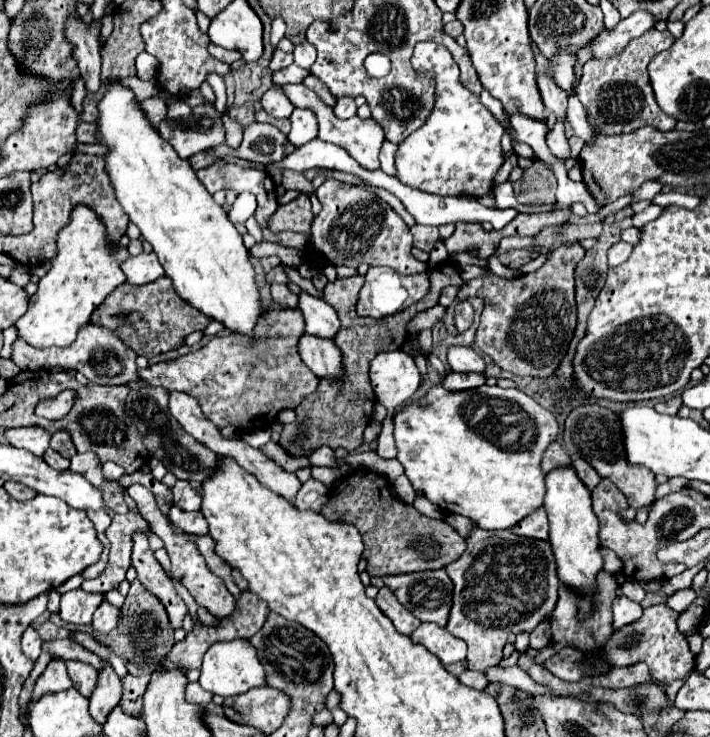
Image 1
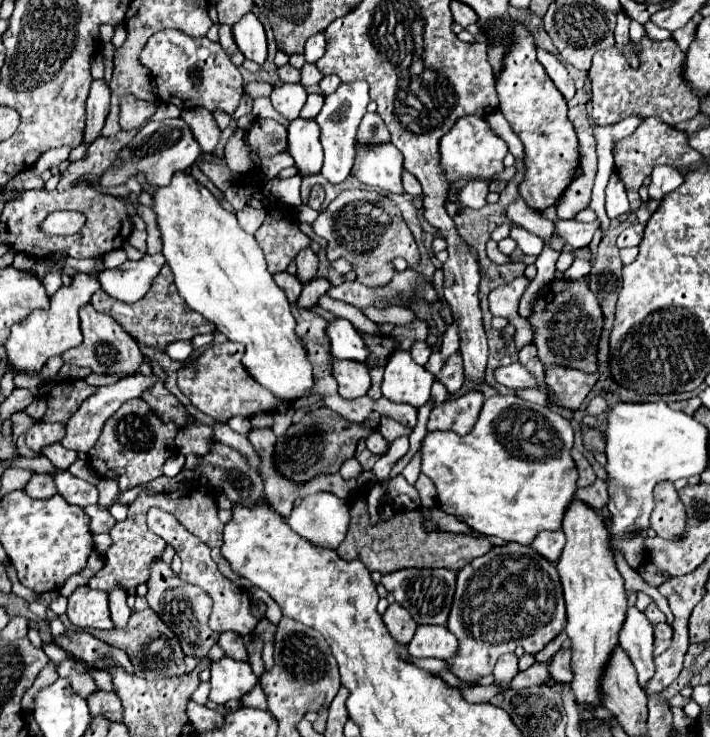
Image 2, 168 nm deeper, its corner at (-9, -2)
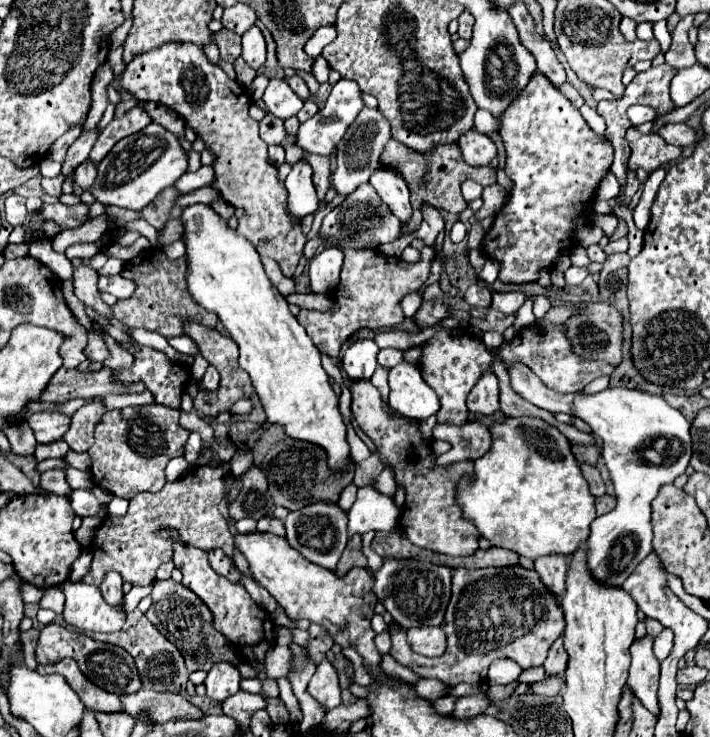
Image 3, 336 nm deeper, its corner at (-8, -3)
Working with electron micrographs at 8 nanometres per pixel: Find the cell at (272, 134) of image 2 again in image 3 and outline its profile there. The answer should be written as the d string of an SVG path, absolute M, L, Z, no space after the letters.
M266 114L264 120L260 120L260 138L266 144L282 144L282 140L286 138L284 122L272 114Z

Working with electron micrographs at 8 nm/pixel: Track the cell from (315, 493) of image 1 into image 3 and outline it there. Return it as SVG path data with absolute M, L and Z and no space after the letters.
M310 504L300 512L288 514L288 518L284 520L286 540L294 550L298 550L312 564L318 564L328 570L336 570L336 564L348 542L346 522L348 522L348 514L342 512L338 504Z

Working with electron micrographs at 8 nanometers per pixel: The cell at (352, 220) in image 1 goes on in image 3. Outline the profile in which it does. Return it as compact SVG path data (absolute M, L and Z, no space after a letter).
M362 184L358 186L338 208L334 208L322 222L322 236L336 240L342 248L366 248L368 242L374 244L384 244L392 242L400 234L400 222L392 212L388 212L388 206L380 200L372 184Z

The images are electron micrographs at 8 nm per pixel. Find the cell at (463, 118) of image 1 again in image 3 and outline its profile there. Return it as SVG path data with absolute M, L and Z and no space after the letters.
M478 130L466 132L458 140L458 146L462 150L464 160L470 166L488 166L490 160L496 158L496 146L494 146L494 142L486 134L482 134Z

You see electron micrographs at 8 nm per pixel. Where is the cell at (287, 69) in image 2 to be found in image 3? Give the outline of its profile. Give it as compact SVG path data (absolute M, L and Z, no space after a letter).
M294 76L294 78L288 78L286 80L290 86L292 86L292 90L300 96L300 100L308 100L310 98L310 90L308 90L308 86L306 86L306 82L300 78L300 76Z

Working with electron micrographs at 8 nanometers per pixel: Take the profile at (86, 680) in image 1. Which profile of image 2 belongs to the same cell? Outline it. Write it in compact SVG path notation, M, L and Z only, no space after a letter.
M95 691L93 695L87 697L87 703L89 703L89 709L91 709L91 715L105 715L109 717L111 721L121 721L121 701L119 697L113 693L113 691Z

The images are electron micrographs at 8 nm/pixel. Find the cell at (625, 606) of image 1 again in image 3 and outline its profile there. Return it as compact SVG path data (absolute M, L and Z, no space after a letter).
M644 636L642 640L630 646L632 666L628 676L628 686L634 690L634 696L654 714L660 716L658 708L658 678L660 662L652 652L652 638Z

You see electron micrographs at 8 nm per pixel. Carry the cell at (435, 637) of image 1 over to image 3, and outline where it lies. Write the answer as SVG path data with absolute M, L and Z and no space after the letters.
M410 628L408 630L408 644L416 654L422 656L440 656L446 650L446 634L444 630L438 628Z

